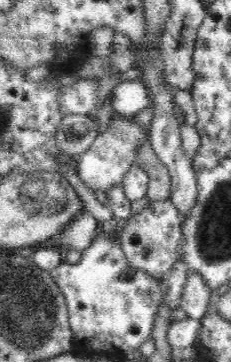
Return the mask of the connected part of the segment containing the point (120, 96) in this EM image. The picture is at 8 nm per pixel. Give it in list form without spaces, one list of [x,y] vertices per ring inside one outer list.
[[[137,79],[124,81],[114,88],[112,107],[115,114],[133,116],[150,105],[146,86]]]

